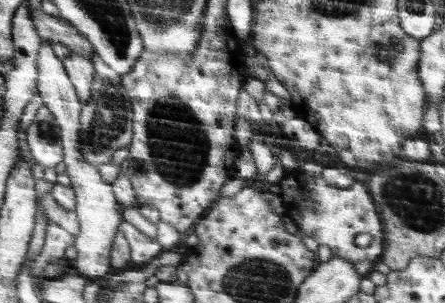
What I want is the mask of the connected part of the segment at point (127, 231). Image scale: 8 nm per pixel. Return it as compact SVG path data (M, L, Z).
M125 220L121 221L117 232L122 232L130 248L130 261L133 264L148 264L161 255L165 248L155 238L148 237L136 226Z

